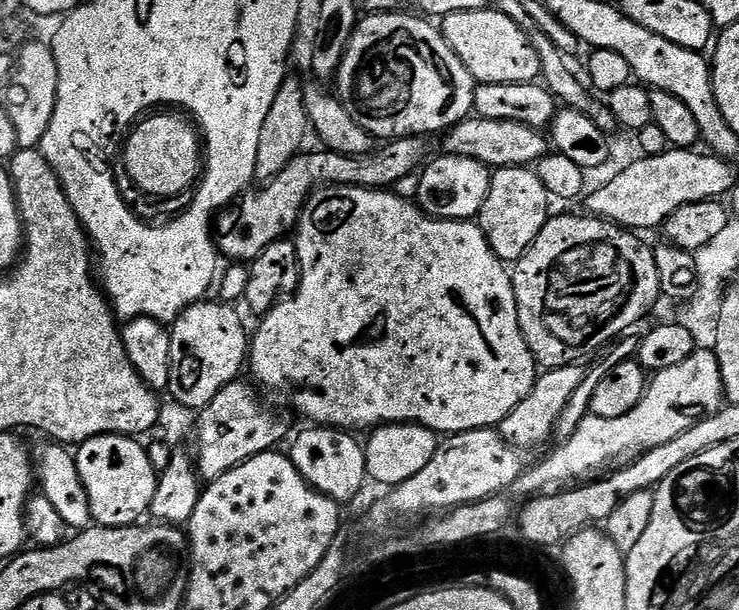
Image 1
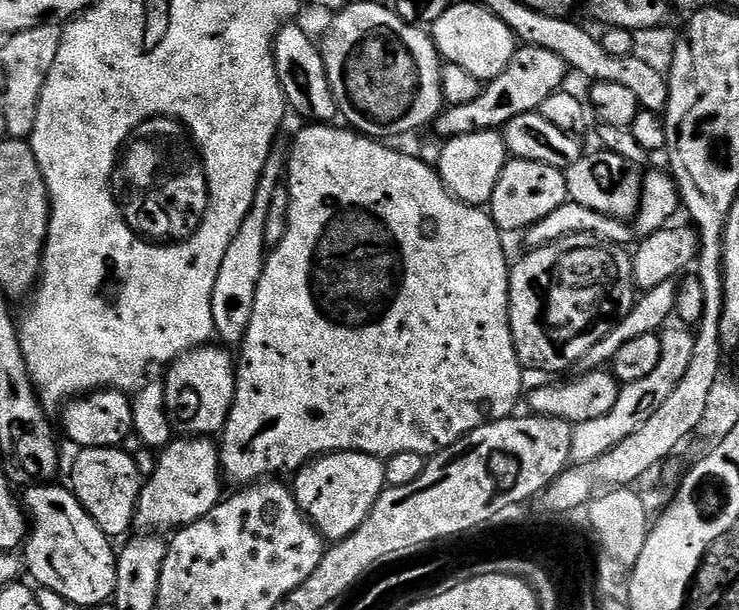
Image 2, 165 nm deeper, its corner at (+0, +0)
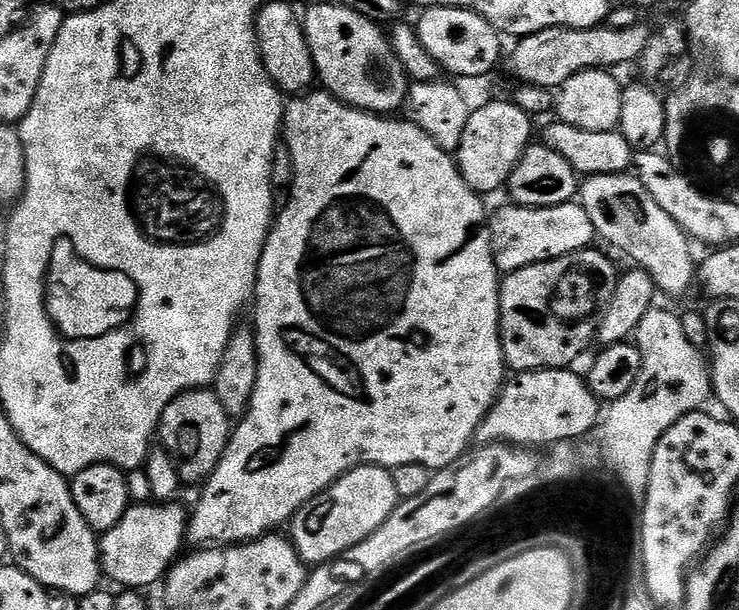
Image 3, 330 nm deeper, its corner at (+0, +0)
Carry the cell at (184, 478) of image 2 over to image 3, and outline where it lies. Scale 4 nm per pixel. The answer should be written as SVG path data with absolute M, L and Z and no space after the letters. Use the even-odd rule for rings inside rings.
M149 502L129 506L118 526L99 537L103 575L121 584L119 587L124 590L145 590L151 584L159 585L181 555L180 547L186 544L189 515L189 509L184 509L180 502Z

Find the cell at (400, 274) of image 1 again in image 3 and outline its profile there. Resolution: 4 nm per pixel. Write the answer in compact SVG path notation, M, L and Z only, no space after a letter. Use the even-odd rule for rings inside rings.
M309 90L303 94L296 94L291 97L284 105L284 123L282 125L282 144L287 148L292 159L292 186L287 193L288 205L284 209L279 209L275 217L272 231L268 234L268 241L262 250L262 258L258 266L256 275L256 290L254 293L254 308L256 304L256 324L254 331L256 334L256 349L258 350L258 383L254 386L254 398L250 398L250 406L246 414L233 427L231 436L228 437L228 445L222 454L215 470L208 475L208 479L202 485L204 493L200 496L200 501L196 504L196 509L191 509L188 518L187 539L192 540L196 546L227 546L229 544L243 544L250 540L256 540L259 536L267 536L275 533L279 524L287 525L292 517L303 504L310 502L322 490L326 490L338 478L342 478L350 470L360 468L363 464L373 464L379 468L389 470L398 466L426 466L433 470L439 470L450 466L465 452L469 451L473 443L478 426L486 418L486 414L496 404L500 397L500 389L506 383L506 365L504 363L504 351L500 341L500 286L502 283L502 273L496 267L494 254L492 253L492 243L490 242L490 230L488 221L490 219L489 209L484 209L481 193L476 192L462 178L456 161L446 150L442 150L438 143L427 134L426 130L420 129L418 125L412 123L408 118L396 120L392 114L377 114L374 112L364 112L360 108L353 108L352 105L336 99L331 92L323 90Z

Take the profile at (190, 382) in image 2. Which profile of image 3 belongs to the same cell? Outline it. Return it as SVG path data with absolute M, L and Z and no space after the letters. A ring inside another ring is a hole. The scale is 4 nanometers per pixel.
M193 388L191 392L183 392L178 398L174 398L174 402L170 402L170 406L166 406L160 419L158 440L175 458L181 481L185 485L200 486L218 466L233 427L233 421L226 410L222 410L222 402L218 402L215 392L208 388Z

